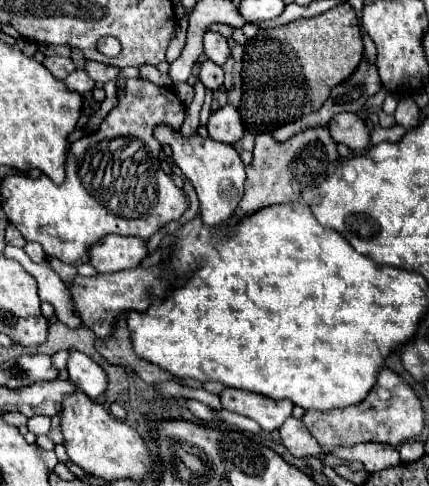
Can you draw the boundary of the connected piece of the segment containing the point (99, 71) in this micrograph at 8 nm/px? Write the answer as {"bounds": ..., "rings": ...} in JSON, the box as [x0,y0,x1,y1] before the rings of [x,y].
{"bounds":[86,61,120,83],"rings":[[[86,61],[86,71],[88,75],[96,81],[96,83],[108,83],[108,81],[116,81],[120,75],[120,69],[114,65],[104,65],[104,63],[96,63],[96,61]]]}

